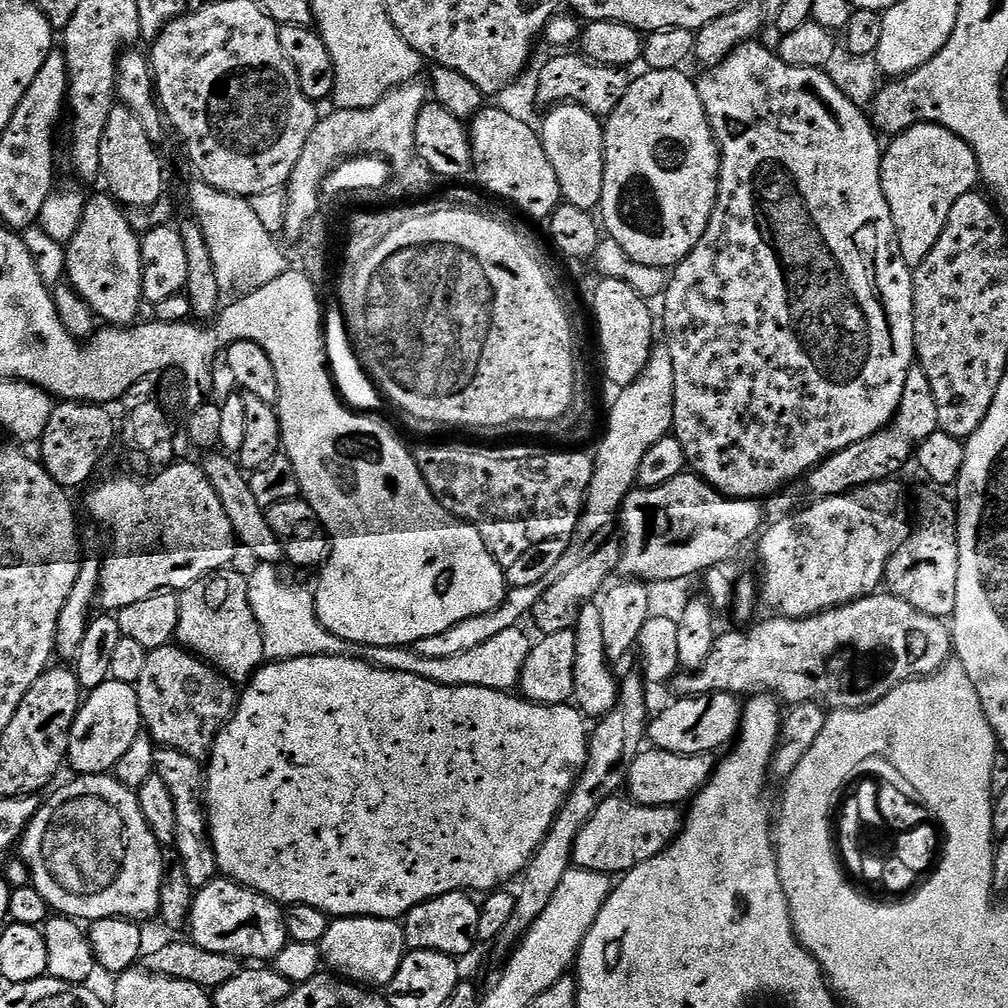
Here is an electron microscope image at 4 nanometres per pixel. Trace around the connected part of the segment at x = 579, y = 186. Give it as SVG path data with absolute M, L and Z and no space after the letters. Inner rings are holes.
M575 102L557 103L549 112L552 113L544 120L542 143L544 152L548 155L548 163L556 175L555 183L560 184L561 190L564 191L563 199L567 203L585 210L595 209L606 191L605 125L596 113Z

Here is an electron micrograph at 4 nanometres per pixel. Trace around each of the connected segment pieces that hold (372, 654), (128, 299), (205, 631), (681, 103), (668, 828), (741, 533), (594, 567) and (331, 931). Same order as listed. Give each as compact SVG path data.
M519 625L504 630L462 654L454 657L440 659L419 658L414 651L405 650L403 647L388 648L363 645L360 650L361 659L368 663L378 665L380 668L394 669L396 672L417 673L430 681L442 685L456 687L458 685L477 685L479 688L498 688L508 690L519 683L522 671L529 663L529 654L534 647L533 640L522 630Z
M111 195L87 201L80 229L70 242L67 271L71 283L87 301L92 312L101 316L132 316L144 300L144 254L142 240L132 229L125 209Z
M215 571L211 575L199 580L196 584L183 589L182 610L180 630L178 640L181 645L187 646L198 656L207 660L209 664L215 666L225 676L233 681L247 681L261 667L263 663L264 647L261 641L256 642L236 642L231 636L231 622L226 617L238 614L244 615L246 610L252 605L252 596L246 594L243 600L225 600L220 596L219 588L225 586L226 589L236 592L239 588L247 589L250 584L249 577L236 572L231 576L231 571Z
M667 68L666 70L651 70L645 71L645 76L640 76L631 81L628 85L628 95L621 100L617 110L620 111L620 116L624 116L624 112L656 112L656 116L664 116L664 132L668 132L668 152L615 152L610 157L610 164L616 168L624 168L624 176L628 181L624 184L624 193L619 193L620 200L620 216L615 219L615 231L610 235L617 240L622 246L622 250L632 260L638 263L644 263L646 266L658 267L663 270L675 269L677 264L683 263L688 255L705 239L704 236L708 232L708 223L712 220L712 211L718 207L718 197L720 194L720 171L721 157L718 155L718 143L713 135L712 128L708 122L707 112L704 109L702 102L699 100L699 94L696 92L697 81L688 77L684 70L680 68Z
M631 798L601 799L596 811L576 836L572 849L575 867L607 874L631 872L639 864L654 858L673 844L682 831L680 811L679 807L666 804L638 804Z
M691 475L672 477L664 485L644 492L645 506L656 508L656 513L652 516L652 532L650 528L638 563L648 575L644 576L653 581L696 578L699 572L699 576L707 573L709 569L731 561L735 552L765 527L759 499L725 496L703 476Z
M615 538L601 543L589 556L585 555L569 573L565 574L556 584L550 586L535 606L536 628L541 637L553 636L559 632L575 629L576 619L585 606L593 603L605 591L607 580L616 572L624 552Z
M346 916L333 919L329 923L322 947L327 963L333 964L337 968L335 971L343 979L361 986L391 984L406 955L403 927L397 921L383 920L377 916Z

